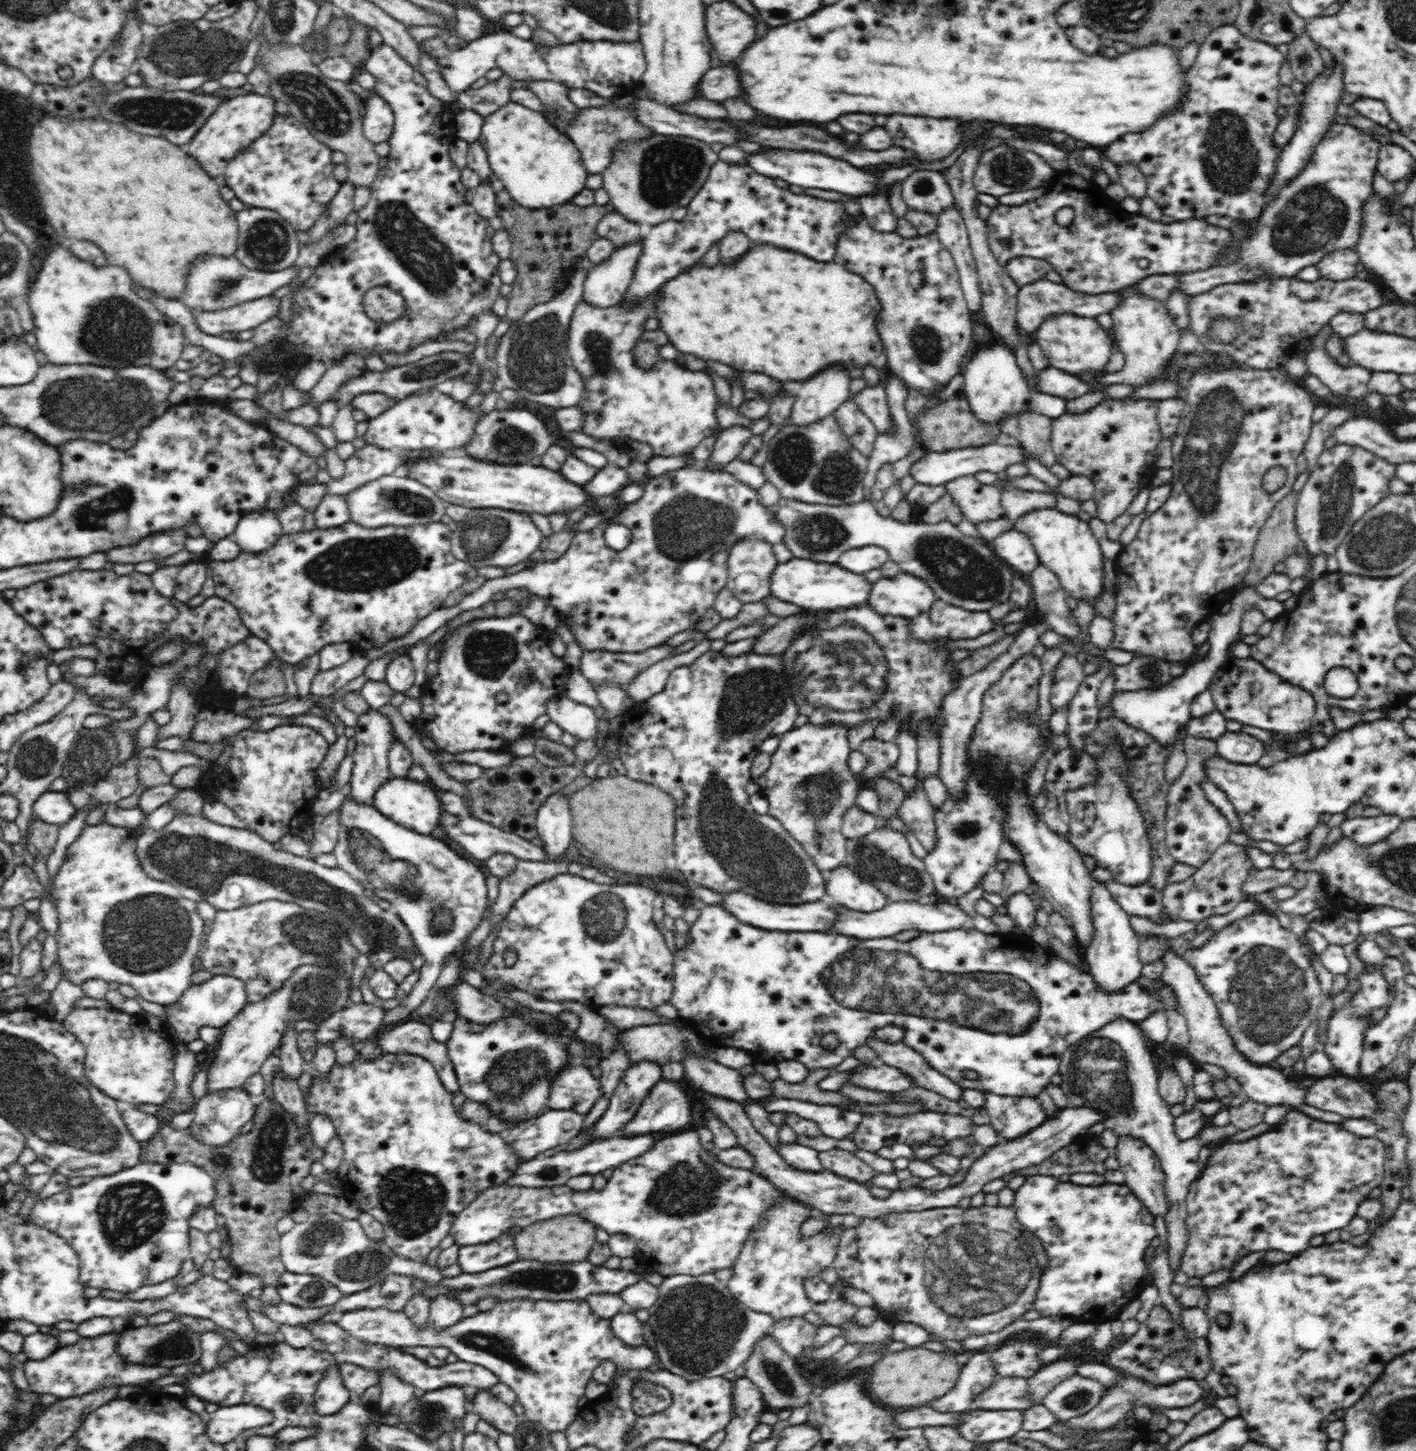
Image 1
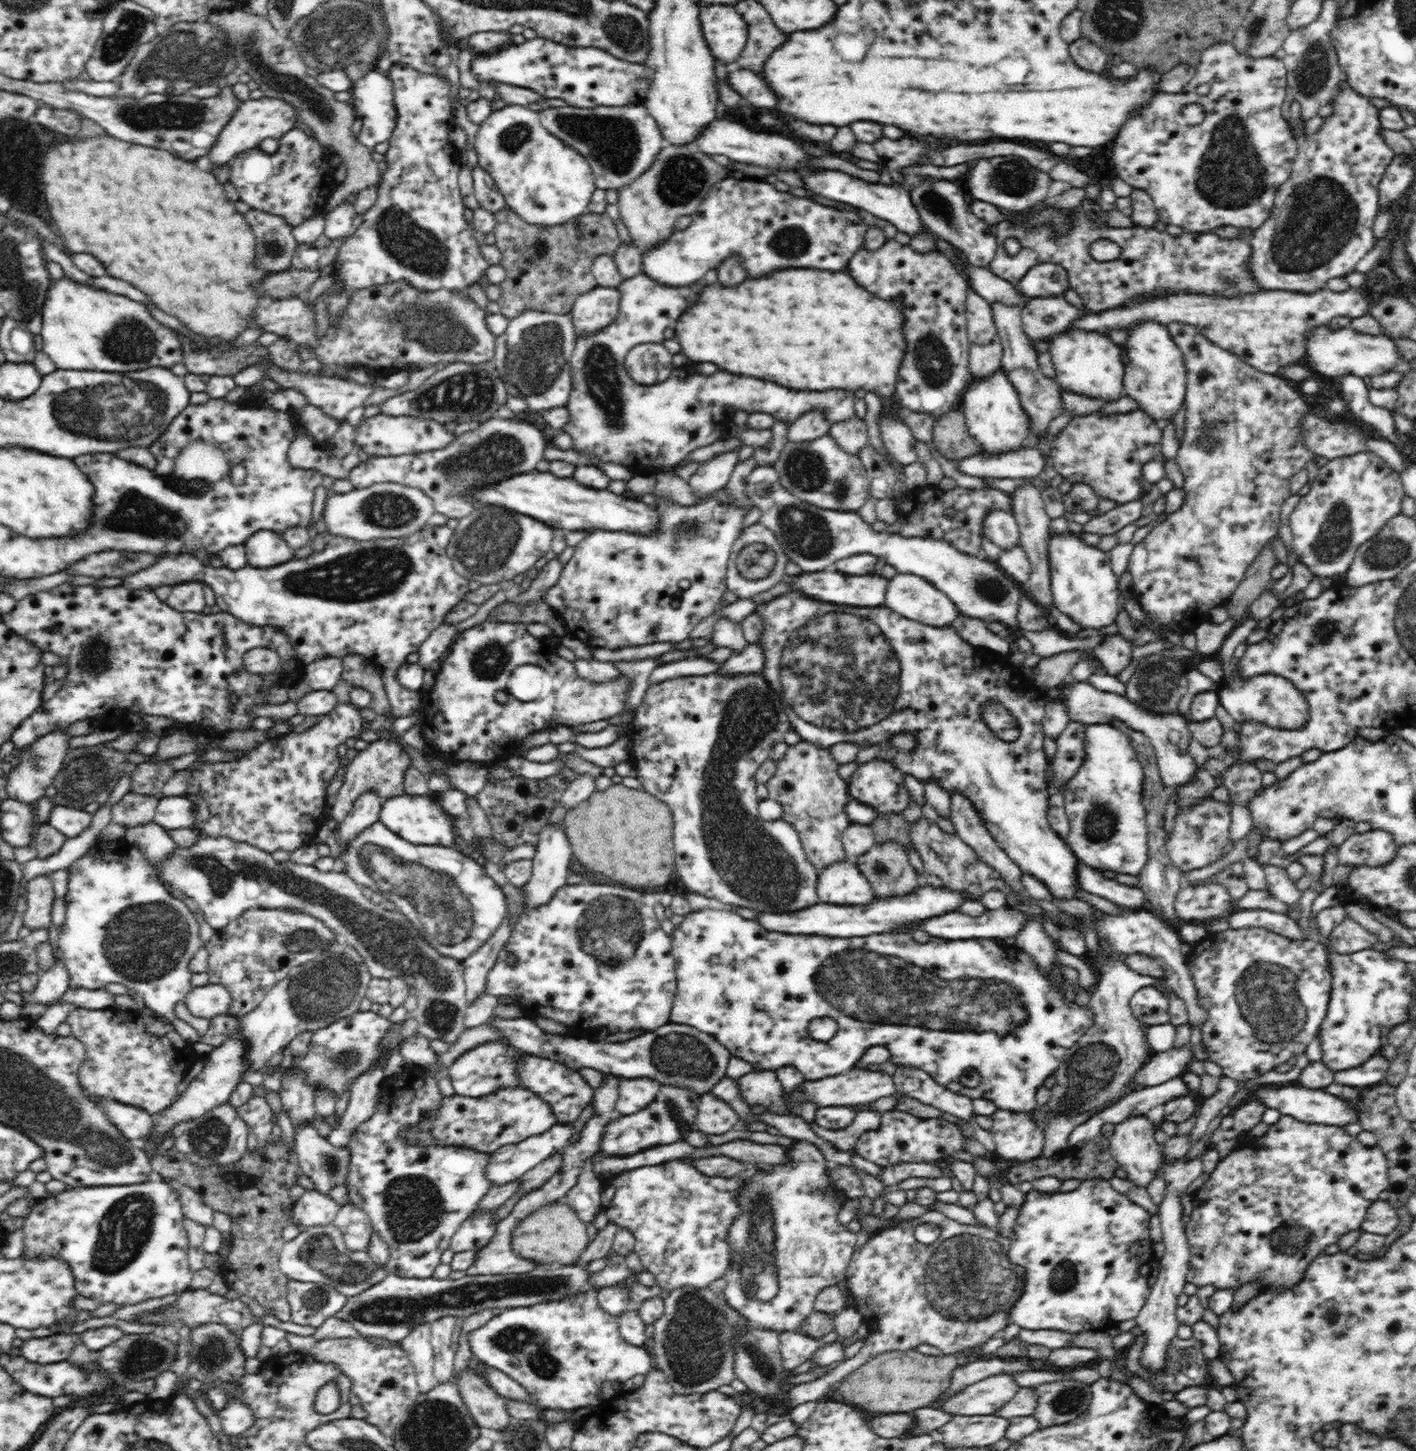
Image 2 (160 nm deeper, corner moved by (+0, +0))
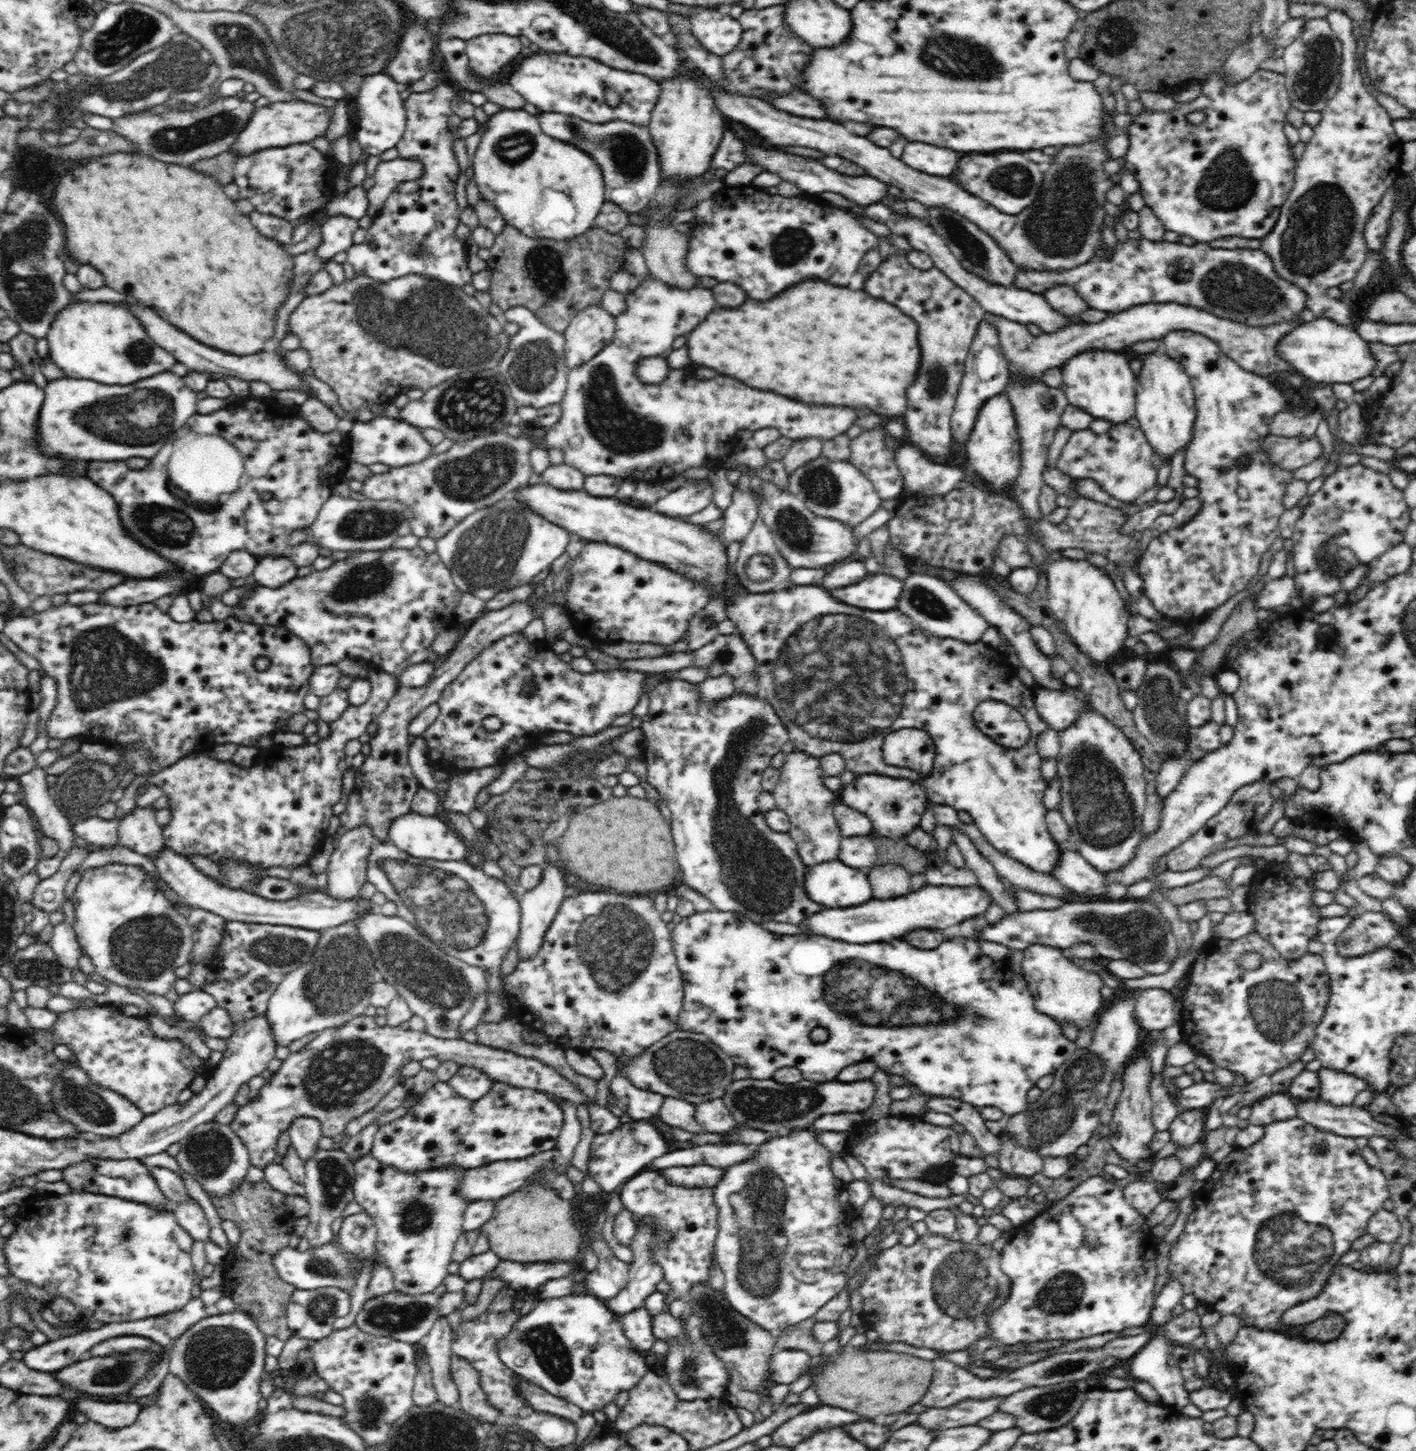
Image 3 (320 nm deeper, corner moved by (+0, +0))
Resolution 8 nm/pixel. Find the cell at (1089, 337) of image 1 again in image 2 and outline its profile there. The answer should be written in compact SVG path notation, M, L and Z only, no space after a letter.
M1064 330L1050 337L1049 356L1056 370L1057 384L1070 393L1084 397L1103 398L1108 403L1125 396L1123 362L1124 350L1101 332L1085 330Z

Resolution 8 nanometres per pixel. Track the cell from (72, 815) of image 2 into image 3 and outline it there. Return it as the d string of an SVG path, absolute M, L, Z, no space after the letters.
M92 816L92 818L72 825L75 837L84 839L86 843L96 844L102 849L112 848L119 844L118 828L117 819L103 820L98 816Z

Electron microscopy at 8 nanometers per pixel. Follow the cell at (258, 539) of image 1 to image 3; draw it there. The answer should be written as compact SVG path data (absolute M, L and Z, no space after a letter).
M287 555L262 556L257 560L251 579L266 588L280 588L294 580L297 566Z

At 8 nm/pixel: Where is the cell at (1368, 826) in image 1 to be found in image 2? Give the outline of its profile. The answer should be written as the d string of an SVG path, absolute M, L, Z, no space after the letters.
M1386 831L1357 832L1339 848L1339 865L1382 867L1397 858L1398 847L1394 837Z

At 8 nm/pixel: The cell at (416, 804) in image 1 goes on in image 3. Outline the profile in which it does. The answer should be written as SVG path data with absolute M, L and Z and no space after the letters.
M408 812L398 816L391 824L389 839L396 847L414 858L433 859L436 861L464 861L467 858L468 847L456 836L457 832L450 830L442 820L436 816L424 816L417 812Z

